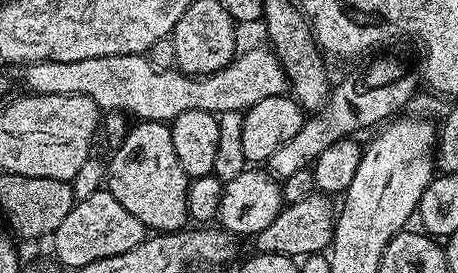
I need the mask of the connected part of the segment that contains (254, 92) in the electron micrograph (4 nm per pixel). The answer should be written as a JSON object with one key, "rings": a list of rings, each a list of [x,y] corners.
{"rings":[[[271,47],[248,48],[239,53],[225,68],[209,76],[188,76],[171,67],[160,69],[151,64],[147,55],[82,58],[82,62],[43,60],[23,65],[25,89],[35,95],[82,94],[90,98],[105,113],[121,112],[137,121],[170,122],[186,110],[207,112],[247,112],[262,98],[274,98],[289,91],[288,79],[280,59]]]}

